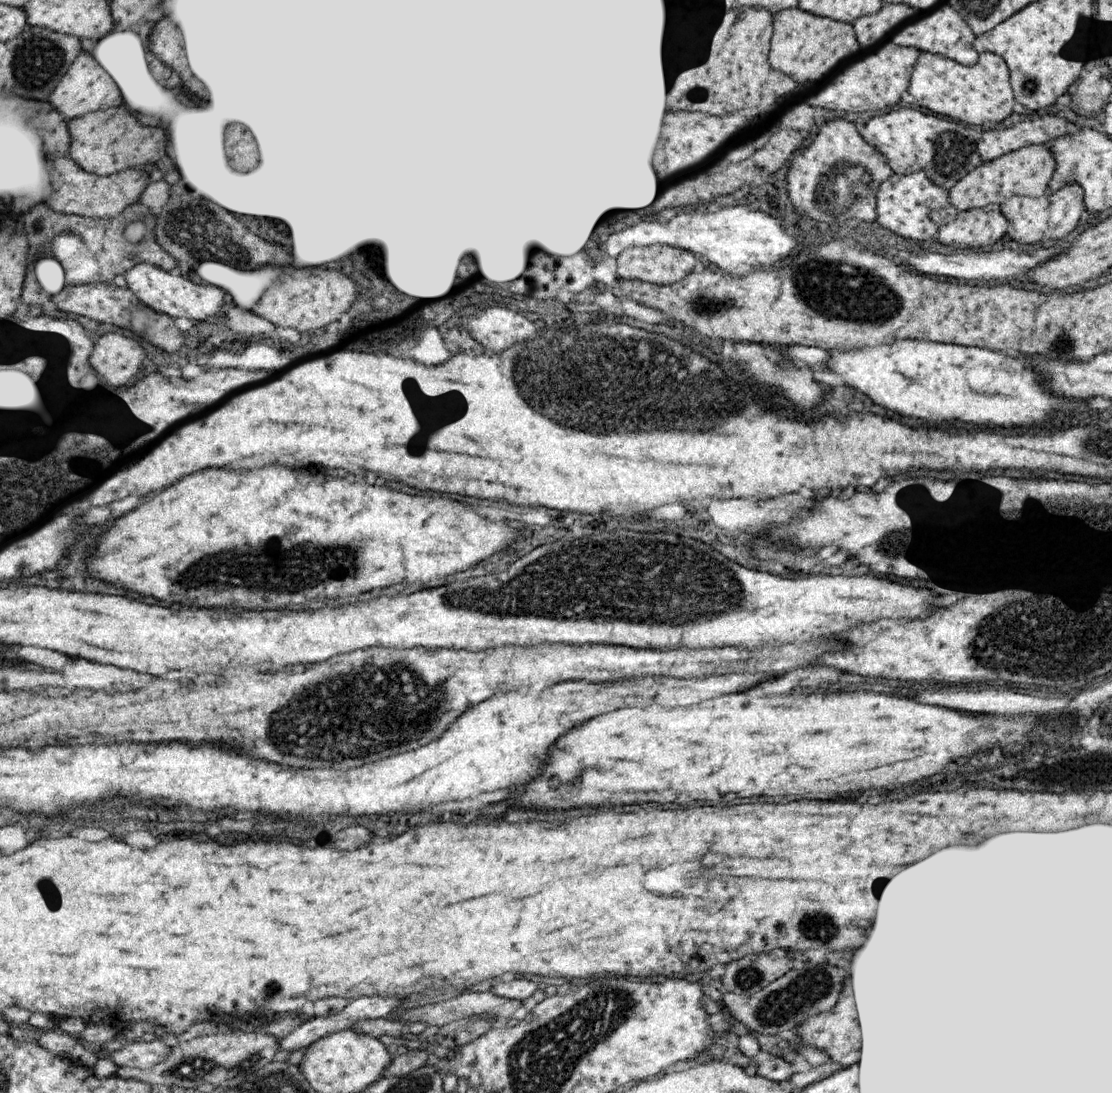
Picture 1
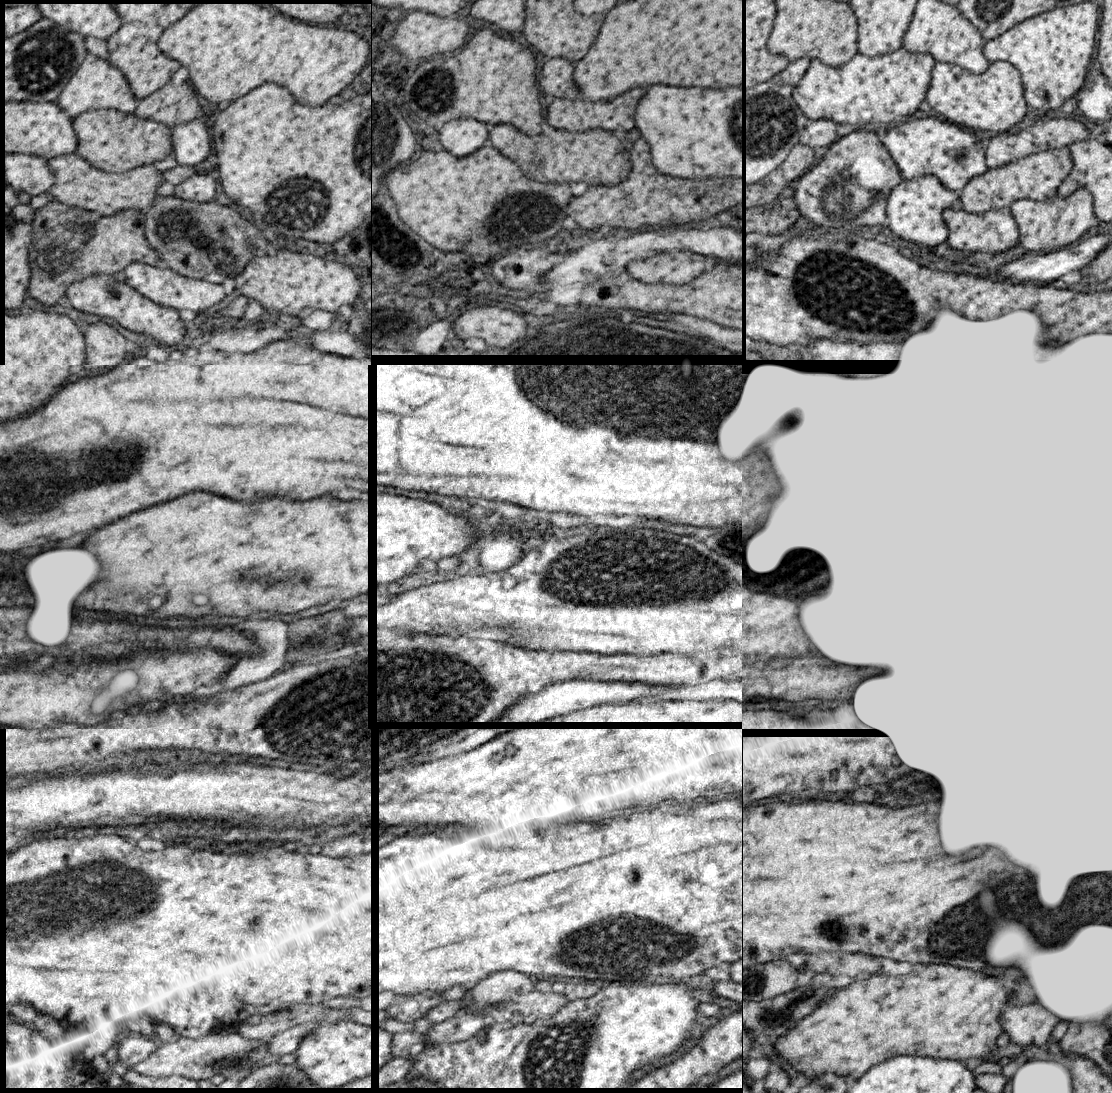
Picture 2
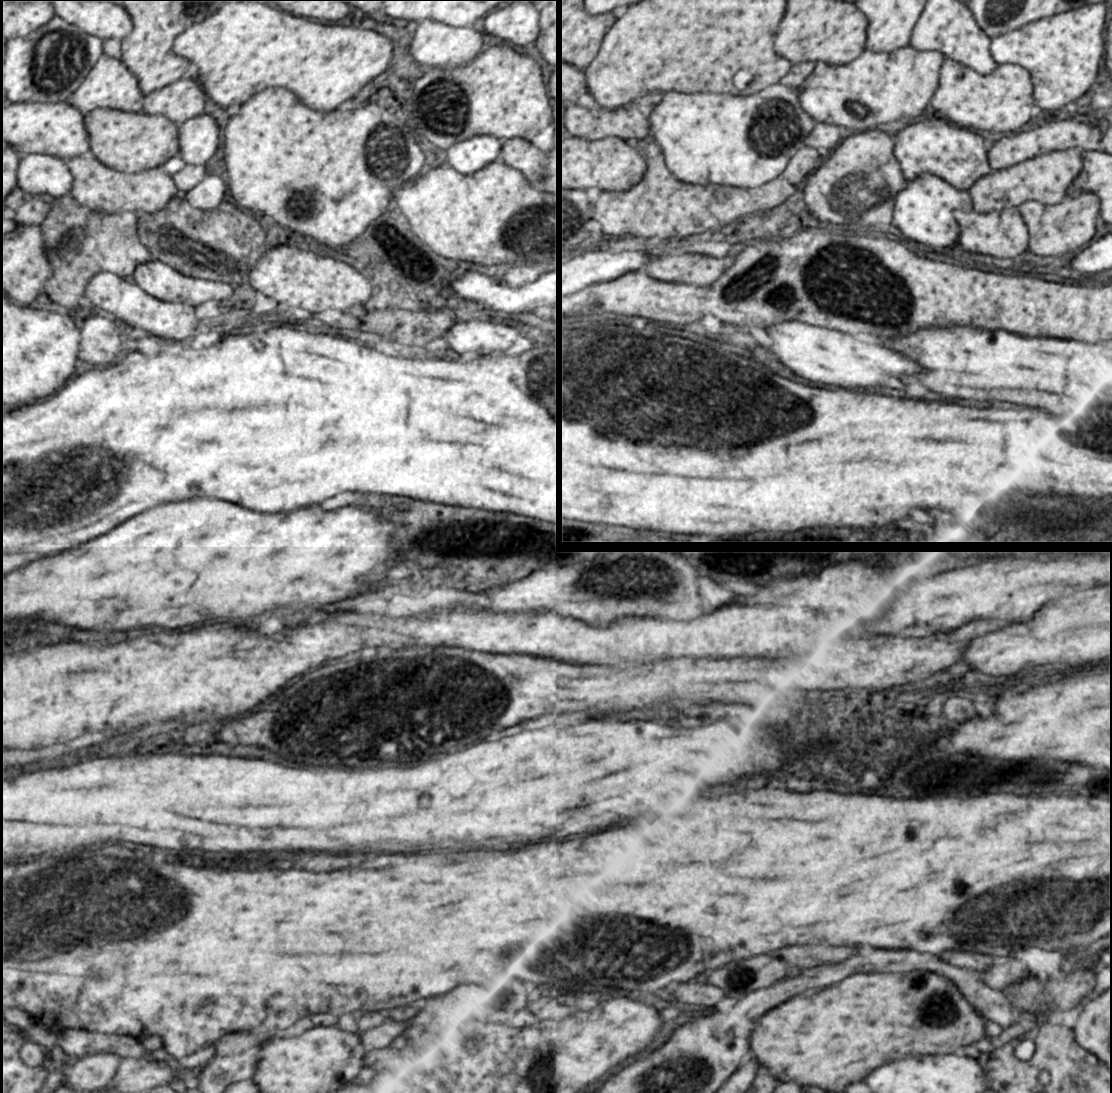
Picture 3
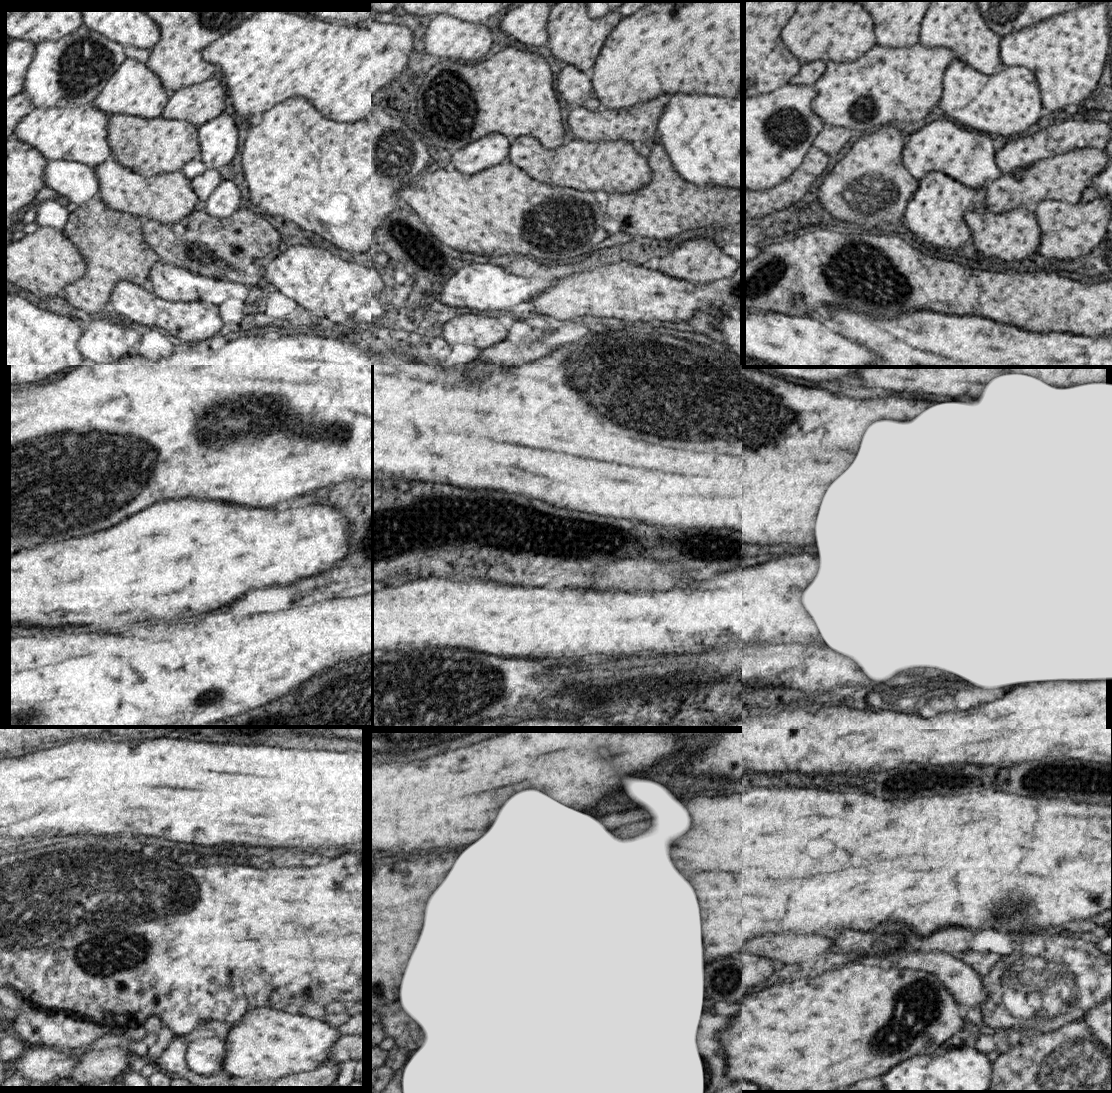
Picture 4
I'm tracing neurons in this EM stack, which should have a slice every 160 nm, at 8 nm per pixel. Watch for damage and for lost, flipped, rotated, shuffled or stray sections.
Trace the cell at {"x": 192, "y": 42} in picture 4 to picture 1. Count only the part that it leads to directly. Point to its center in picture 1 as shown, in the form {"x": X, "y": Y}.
{"x": 141, "y": 4}

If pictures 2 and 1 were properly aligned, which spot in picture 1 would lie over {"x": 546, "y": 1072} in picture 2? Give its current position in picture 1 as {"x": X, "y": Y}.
{"x": 532, "y": 1078}

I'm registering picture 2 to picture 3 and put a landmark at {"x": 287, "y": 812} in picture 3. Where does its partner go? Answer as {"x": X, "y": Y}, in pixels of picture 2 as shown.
{"x": 290, "y": 804}

